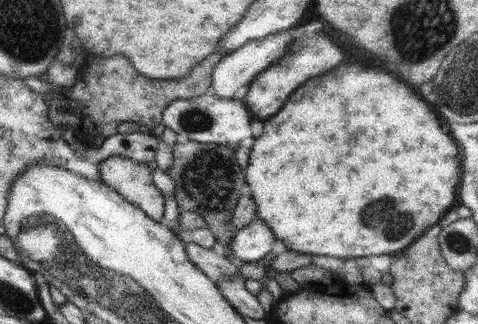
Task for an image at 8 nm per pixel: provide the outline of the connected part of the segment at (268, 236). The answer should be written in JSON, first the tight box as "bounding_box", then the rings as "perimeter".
{"bounding_box":[229,218,276,264],"perimeter":[[[257,218],[235,231],[230,241],[229,256],[239,264],[257,262],[265,258],[275,244],[276,234],[261,219]]]}

